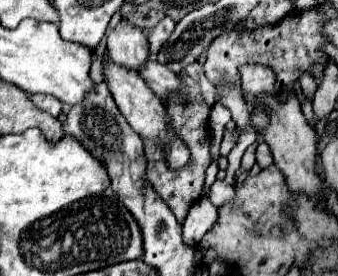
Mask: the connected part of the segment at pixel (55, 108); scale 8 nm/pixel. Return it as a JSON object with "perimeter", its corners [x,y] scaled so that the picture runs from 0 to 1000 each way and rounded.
{"perimeter":[[[86,344],[92,366],[104,373],[104,388],[121,388],[121,402],[169,424],[180,409],[180,366],[151,351],[151,344]]]}

